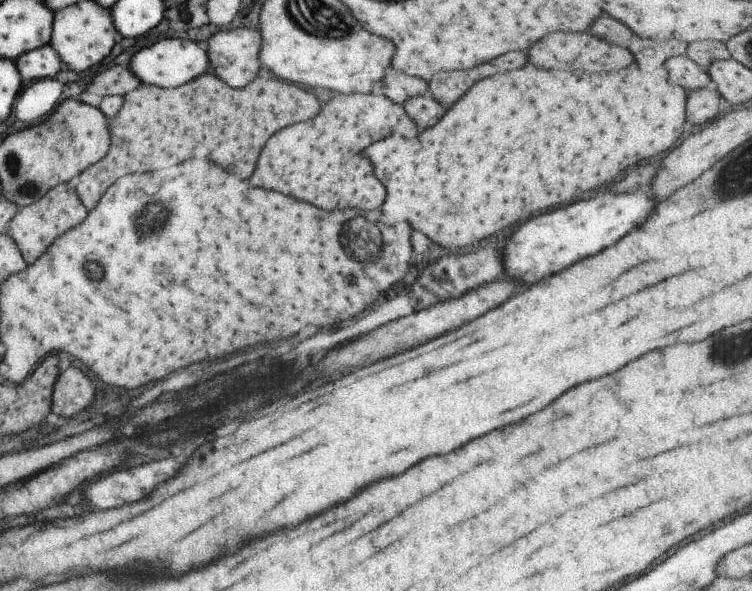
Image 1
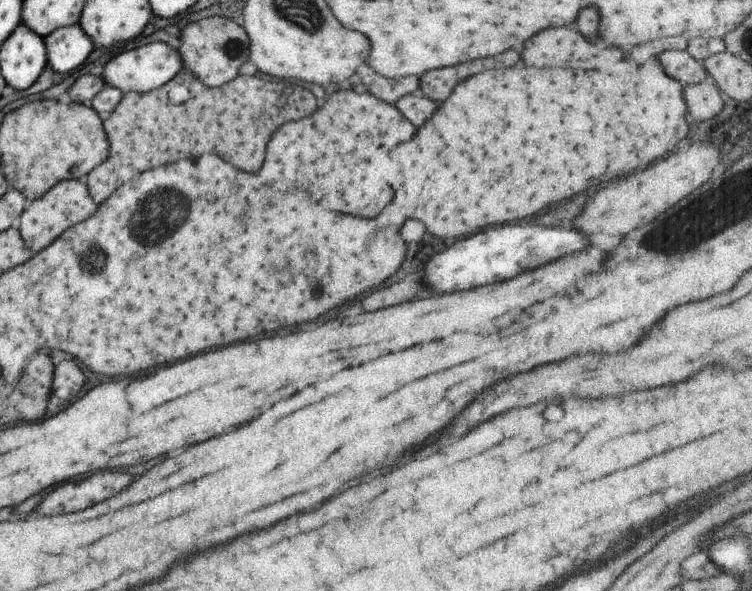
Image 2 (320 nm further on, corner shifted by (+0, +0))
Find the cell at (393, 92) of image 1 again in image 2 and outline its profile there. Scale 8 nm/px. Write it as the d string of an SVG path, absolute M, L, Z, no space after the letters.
M360 66L358 68L360 76L362 76L362 84L368 88L368 92L372 92L374 96L386 100L388 104L394 104L400 96L406 96L406 94L418 92L419 84L416 76L410 76L410 78L400 78L400 80L388 80L388 78L382 78L378 74L374 74L368 66Z

